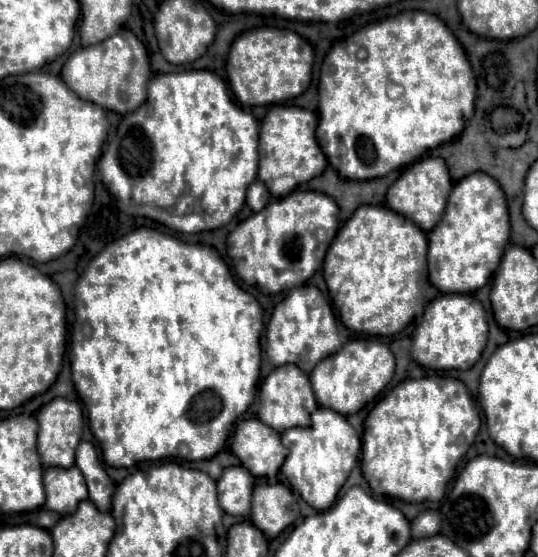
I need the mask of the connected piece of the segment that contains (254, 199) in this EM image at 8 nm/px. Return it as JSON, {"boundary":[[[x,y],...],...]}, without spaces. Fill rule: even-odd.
{"boundary":[[[253,182],[253,184],[247,188],[247,206],[249,206],[253,212],[263,210],[269,202],[271,202],[271,194],[267,192],[267,188],[265,188],[263,182]]]}

